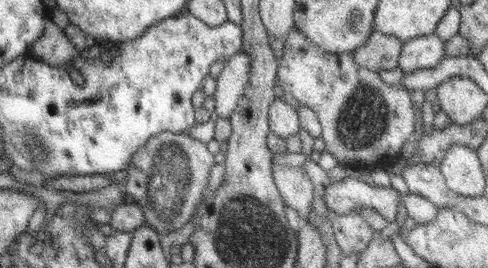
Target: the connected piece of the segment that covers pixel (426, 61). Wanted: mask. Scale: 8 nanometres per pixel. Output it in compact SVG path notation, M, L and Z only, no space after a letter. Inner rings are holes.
M436 33L404 42L402 50L399 67L405 73L436 67L446 56L445 42Z

